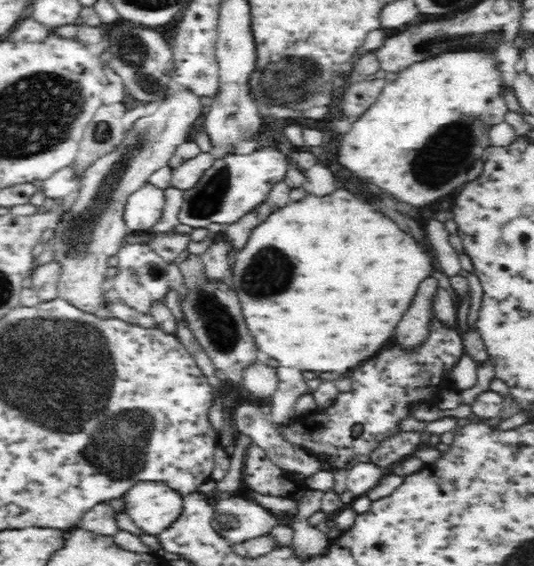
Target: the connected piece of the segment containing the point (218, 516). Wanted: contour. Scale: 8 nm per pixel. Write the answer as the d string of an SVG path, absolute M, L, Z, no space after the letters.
M245 494L222 497L213 505L212 526L232 545L270 534L276 525L292 524L293 515L275 515Z

